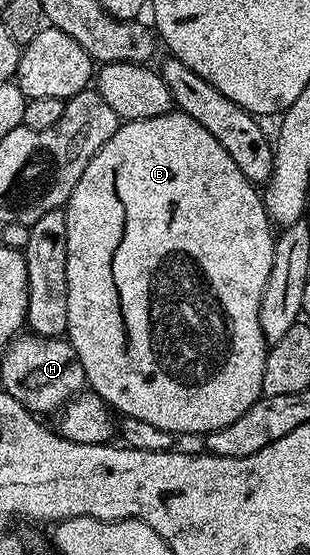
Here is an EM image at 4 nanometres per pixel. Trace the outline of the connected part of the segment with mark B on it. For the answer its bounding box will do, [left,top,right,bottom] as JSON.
[64,110,276,434]

